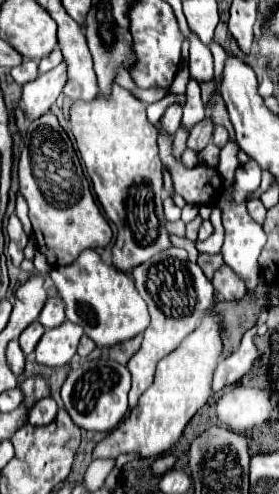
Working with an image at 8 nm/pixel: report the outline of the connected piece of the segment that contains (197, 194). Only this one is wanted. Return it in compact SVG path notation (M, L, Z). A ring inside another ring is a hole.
M157 126L157 146L163 168L171 174L175 194L183 196L187 204L197 204L197 206L213 204L215 188L219 188L221 184L217 168L207 164L197 164L193 168L187 168L173 156L173 136L161 130L161 126Z

